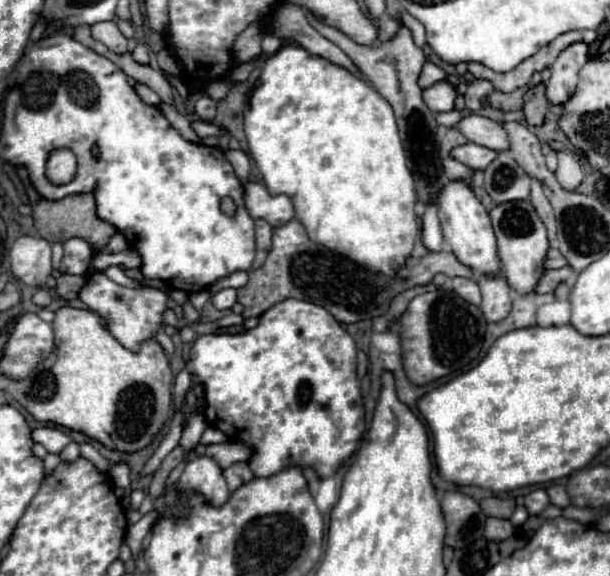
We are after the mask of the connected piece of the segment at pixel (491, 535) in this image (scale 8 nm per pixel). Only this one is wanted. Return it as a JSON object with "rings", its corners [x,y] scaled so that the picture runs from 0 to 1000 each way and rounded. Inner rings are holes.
{"rings":[[[813,898],[797,901],[793,932],[800,939],[826,939],[826,936],[839,932],[839,925],[843,925],[843,911],[833,901],[813,901]]]}

